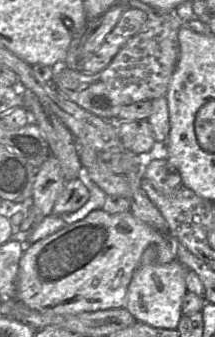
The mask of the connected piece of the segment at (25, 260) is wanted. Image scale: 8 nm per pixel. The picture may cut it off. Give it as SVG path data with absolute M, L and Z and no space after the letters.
M103 209L93 210L82 220L69 224L59 231L35 242L34 244L26 245L25 251L19 263L19 270L16 280L16 299L31 309L38 311L53 311L56 314L79 314L82 312L95 312L125 308L128 286L131 282L134 272L140 265L143 252L150 245L154 245L157 251L156 262L158 264L168 264L176 260L178 244L179 242L175 238L158 232L148 224L136 218L131 211L109 214Z

